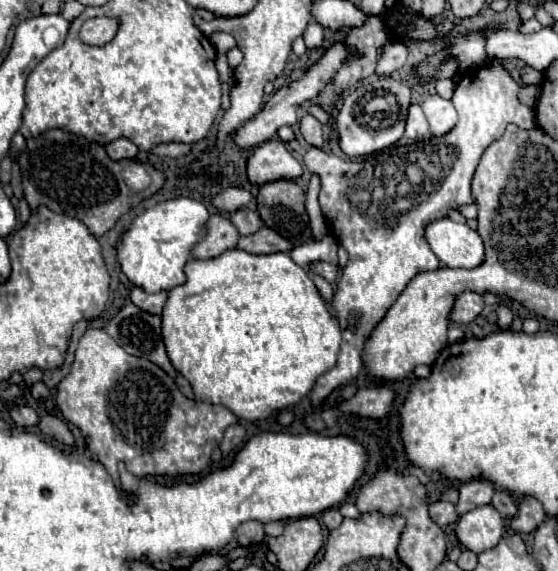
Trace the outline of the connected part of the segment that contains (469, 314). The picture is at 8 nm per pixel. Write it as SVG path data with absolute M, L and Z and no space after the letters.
M463 292L455 300L455 308L451 312L451 320L469 324L483 312L483 308L485 308L485 304L483 304L483 296L481 294Z

